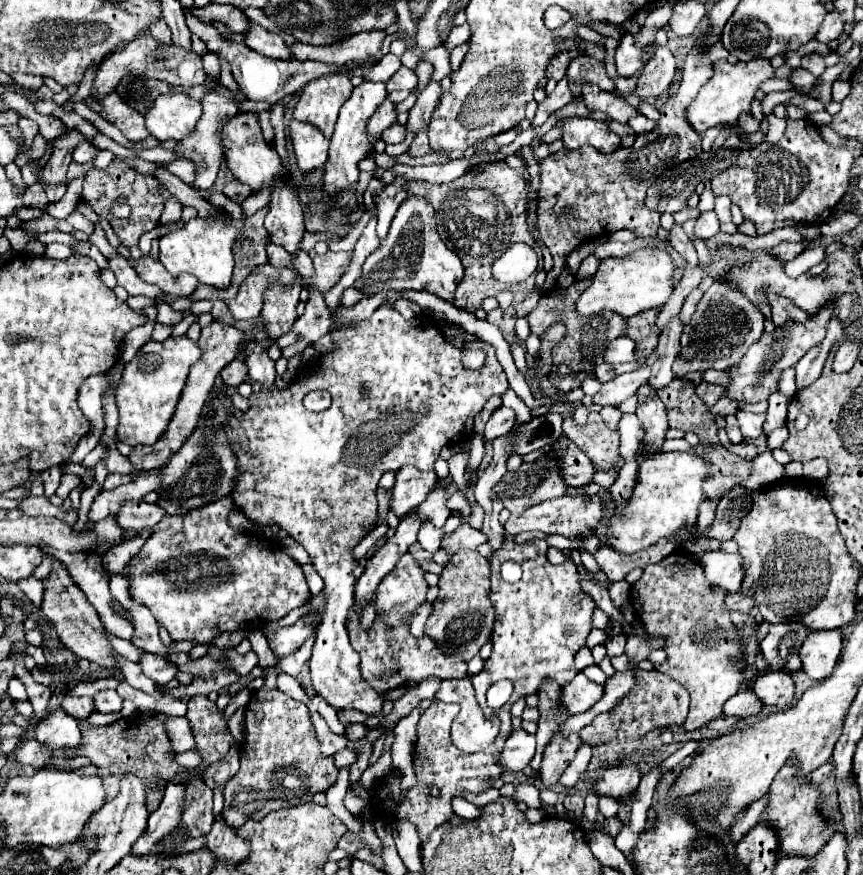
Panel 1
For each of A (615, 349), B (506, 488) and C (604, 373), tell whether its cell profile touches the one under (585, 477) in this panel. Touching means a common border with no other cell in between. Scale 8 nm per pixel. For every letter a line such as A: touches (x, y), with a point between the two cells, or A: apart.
A: apart
B: touches (560, 466)
C: apart

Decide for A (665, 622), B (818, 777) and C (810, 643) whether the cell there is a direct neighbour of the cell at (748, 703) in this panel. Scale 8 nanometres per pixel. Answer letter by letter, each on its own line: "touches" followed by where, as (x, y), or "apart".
A: touches (731, 697)
B: apart
C: apart

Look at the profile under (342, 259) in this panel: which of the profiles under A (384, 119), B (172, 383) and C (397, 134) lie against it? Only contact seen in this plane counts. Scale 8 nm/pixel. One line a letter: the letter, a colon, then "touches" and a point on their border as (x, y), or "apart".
A: apart
B: apart
C: apart

